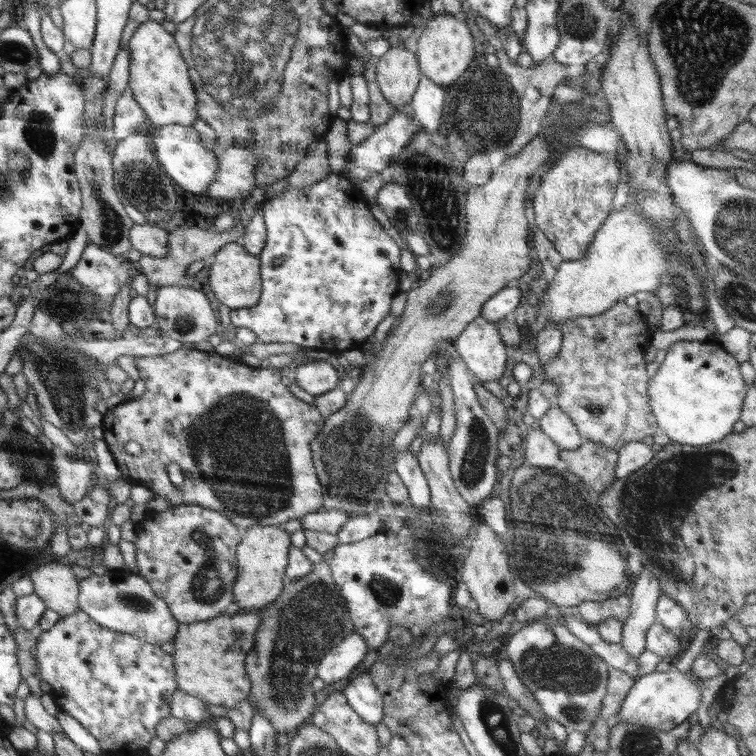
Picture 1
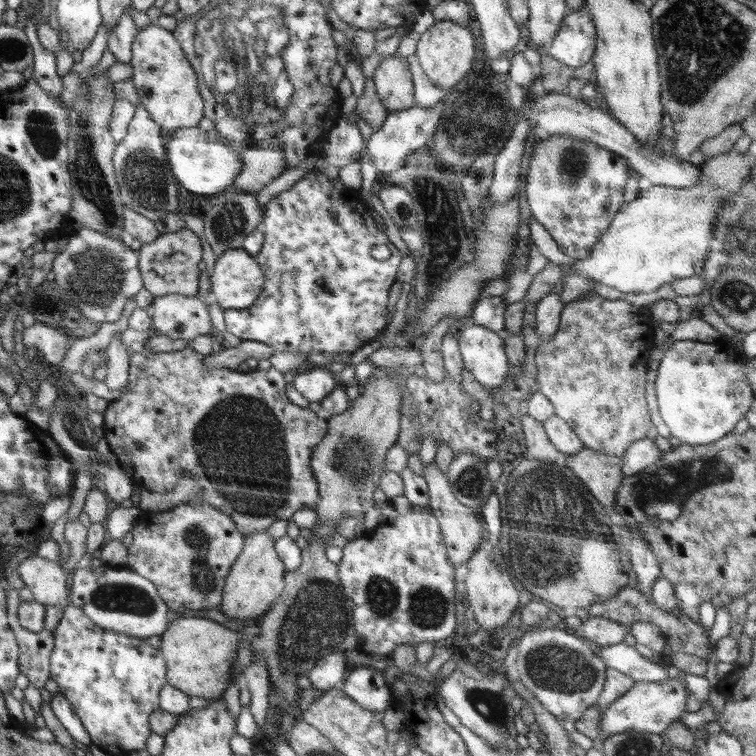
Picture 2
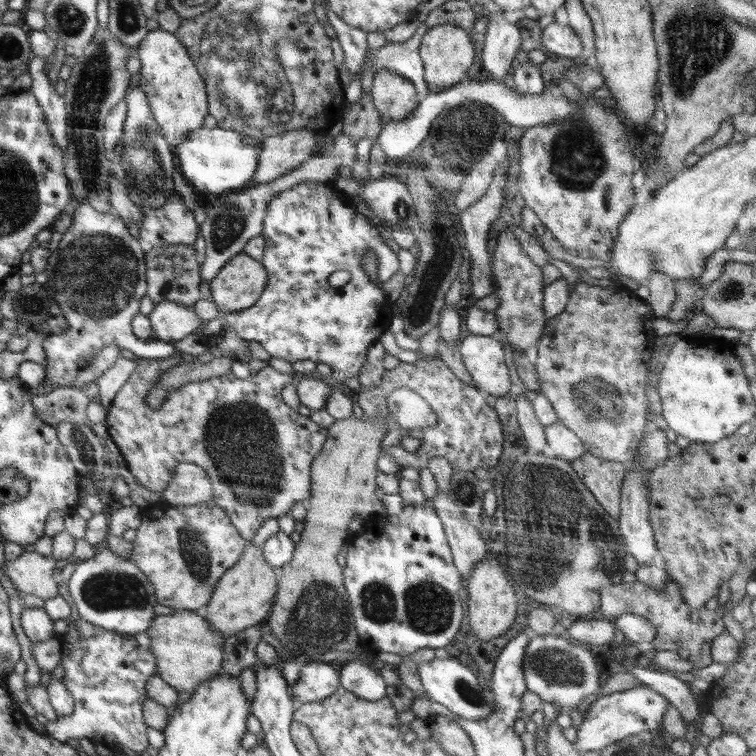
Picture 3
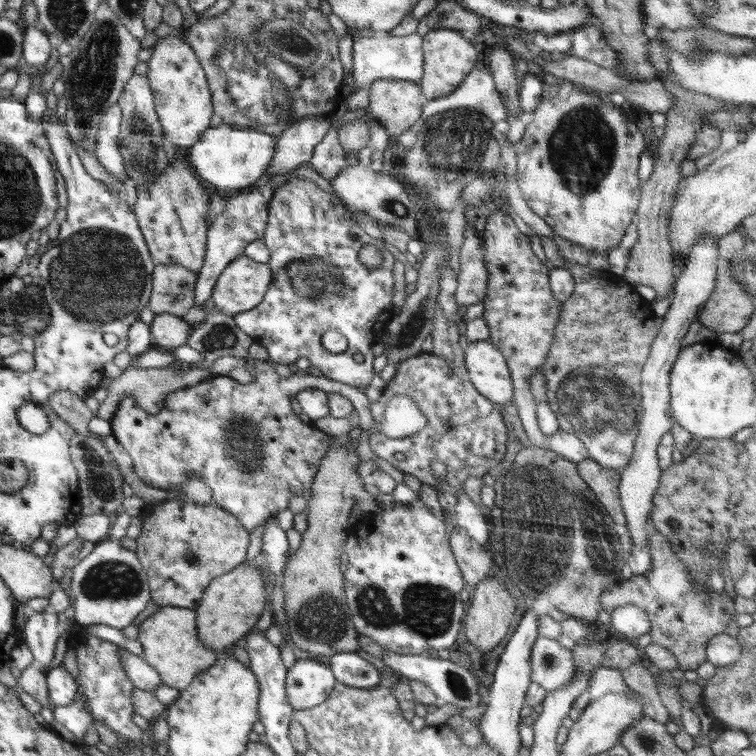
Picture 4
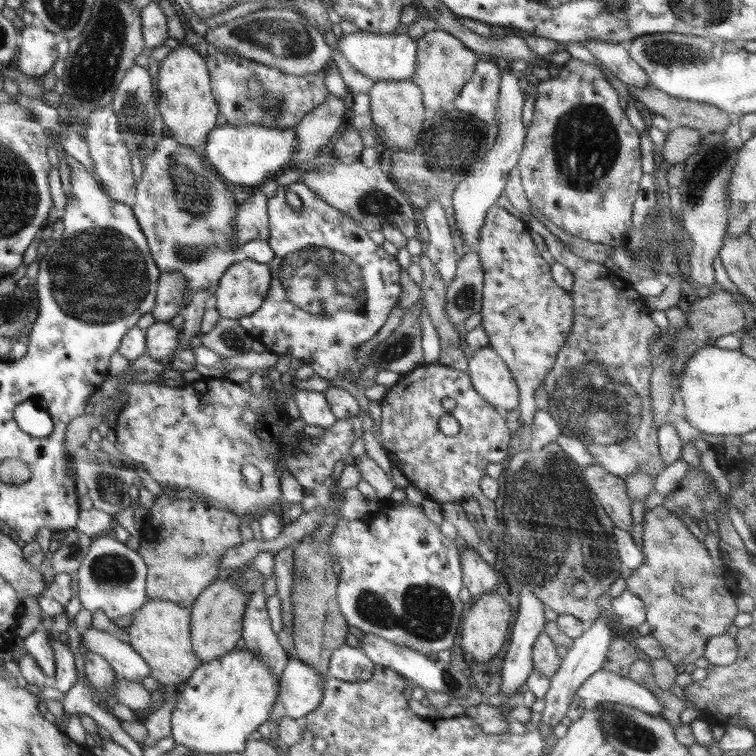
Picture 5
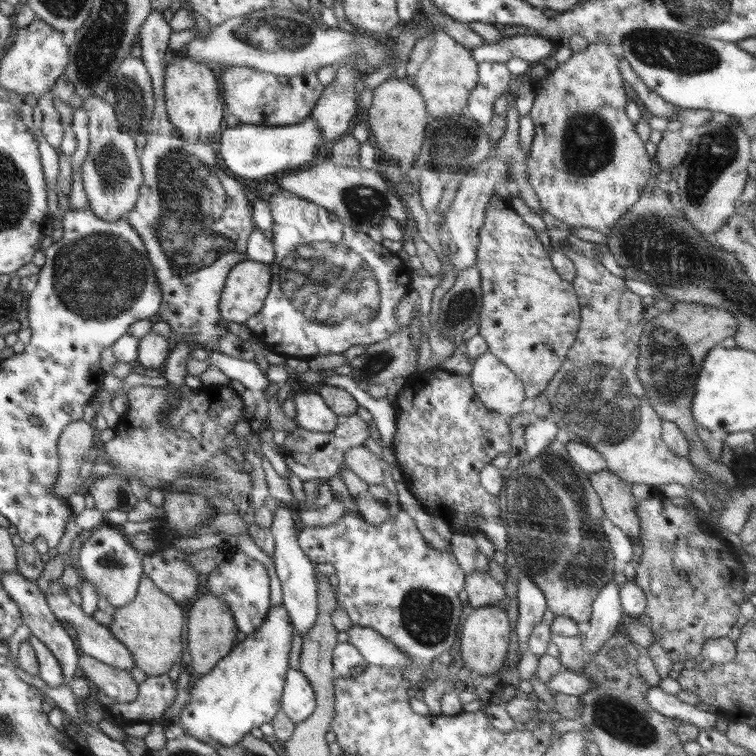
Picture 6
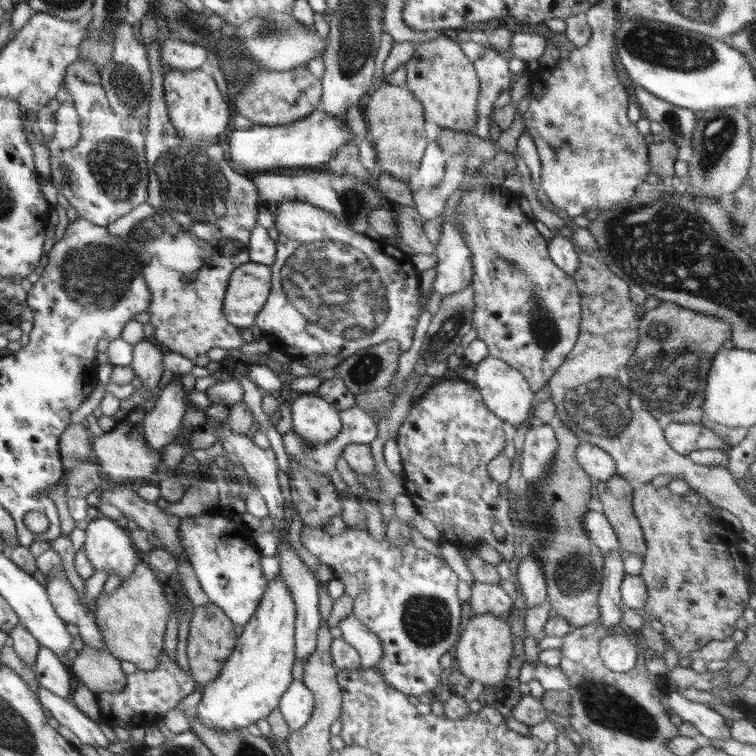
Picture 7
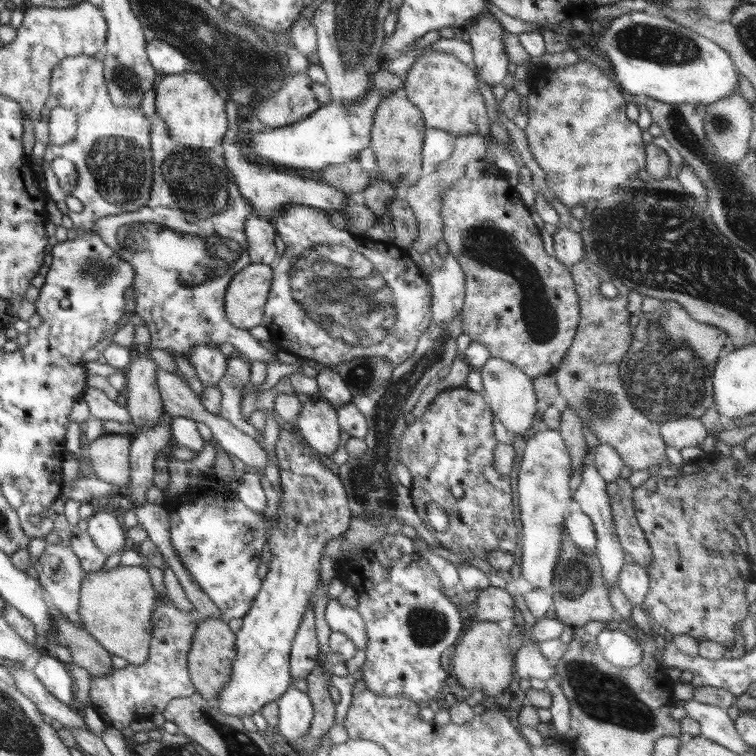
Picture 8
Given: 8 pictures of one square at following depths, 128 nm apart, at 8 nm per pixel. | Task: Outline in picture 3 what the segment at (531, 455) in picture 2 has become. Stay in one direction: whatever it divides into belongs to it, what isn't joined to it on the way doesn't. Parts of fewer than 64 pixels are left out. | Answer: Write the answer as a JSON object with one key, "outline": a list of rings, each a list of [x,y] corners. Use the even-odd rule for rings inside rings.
{"outline":[[[532,394],[519,396],[516,402],[516,413],[523,438],[527,443],[527,454],[542,454],[547,445],[545,426],[538,422],[531,404]]]}

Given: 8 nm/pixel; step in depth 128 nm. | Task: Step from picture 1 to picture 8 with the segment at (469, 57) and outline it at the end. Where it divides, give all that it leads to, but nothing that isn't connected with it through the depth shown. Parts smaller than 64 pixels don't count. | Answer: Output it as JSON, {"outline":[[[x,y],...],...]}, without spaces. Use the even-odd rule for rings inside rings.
{"outline":[[[426,49],[407,72],[402,91],[421,110],[426,129],[444,130],[455,138],[471,134],[484,137],[490,132],[491,121],[476,77],[475,68],[453,54]]]}

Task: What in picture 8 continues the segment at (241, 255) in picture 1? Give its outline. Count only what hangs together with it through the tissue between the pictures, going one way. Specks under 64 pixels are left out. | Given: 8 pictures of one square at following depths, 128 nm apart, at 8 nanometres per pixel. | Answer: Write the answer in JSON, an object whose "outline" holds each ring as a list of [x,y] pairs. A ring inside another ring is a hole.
{"outline":[[[252,262],[232,277],[226,288],[225,313],[234,326],[251,329],[263,322],[272,277],[273,265]]]}

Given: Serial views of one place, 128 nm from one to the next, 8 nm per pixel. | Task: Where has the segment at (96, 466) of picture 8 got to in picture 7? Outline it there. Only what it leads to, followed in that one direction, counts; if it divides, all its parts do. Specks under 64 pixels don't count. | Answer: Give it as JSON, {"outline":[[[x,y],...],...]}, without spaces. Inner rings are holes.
{"outline":[[[140,405],[136,406],[122,421],[116,423],[110,432],[92,440],[92,458],[99,463],[105,478],[110,482],[126,484],[132,478],[150,478],[156,472],[156,465],[162,461],[163,450],[154,451],[146,445],[146,439],[142,434],[144,416],[146,416],[146,409]]]}

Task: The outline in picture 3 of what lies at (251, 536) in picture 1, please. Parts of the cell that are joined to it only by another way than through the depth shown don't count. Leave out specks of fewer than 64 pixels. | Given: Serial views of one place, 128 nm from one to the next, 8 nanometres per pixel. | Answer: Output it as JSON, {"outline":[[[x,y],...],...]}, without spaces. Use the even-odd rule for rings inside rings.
{"outline":[[[248,542],[239,561],[218,579],[209,603],[203,608],[210,628],[228,637],[263,622],[274,605],[279,576],[279,571],[266,562],[261,548]]]}

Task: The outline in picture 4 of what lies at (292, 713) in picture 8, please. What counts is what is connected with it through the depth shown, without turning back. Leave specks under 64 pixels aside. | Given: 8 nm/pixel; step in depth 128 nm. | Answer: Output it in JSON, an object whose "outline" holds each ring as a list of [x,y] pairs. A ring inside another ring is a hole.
{"outline":[[[316,657],[299,658],[287,669],[286,696],[294,710],[314,708],[328,698],[336,683],[328,665]]]}

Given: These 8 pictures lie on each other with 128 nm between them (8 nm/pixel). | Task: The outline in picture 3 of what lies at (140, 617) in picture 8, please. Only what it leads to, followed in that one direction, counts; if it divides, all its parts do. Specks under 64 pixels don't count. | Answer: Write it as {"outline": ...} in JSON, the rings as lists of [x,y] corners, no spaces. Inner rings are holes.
{"outline":[[[183,610],[158,615],[145,632],[150,636],[150,653],[156,657],[157,674],[176,690],[191,693],[201,682],[222,672],[225,637],[210,628],[203,612]]]}

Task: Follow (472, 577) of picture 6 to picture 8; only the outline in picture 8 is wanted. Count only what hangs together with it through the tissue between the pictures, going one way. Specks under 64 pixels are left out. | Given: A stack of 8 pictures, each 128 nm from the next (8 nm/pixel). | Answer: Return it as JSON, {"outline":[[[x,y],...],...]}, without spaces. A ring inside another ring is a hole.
{"outline":[[[488,587],[483,589],[482,593],[478,593],[470,618],[476,621],[499,623],[505,618],[513,618],[515,609],[512,595],[505,589]]]}

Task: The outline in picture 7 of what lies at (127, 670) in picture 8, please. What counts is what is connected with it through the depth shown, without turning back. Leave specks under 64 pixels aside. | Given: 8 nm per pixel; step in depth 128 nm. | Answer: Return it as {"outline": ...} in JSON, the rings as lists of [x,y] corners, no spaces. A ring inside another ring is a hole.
{"outline":[[[166,651],[162,652],[160,656],[160,664],[156,666],[154,670],[147,671],[135,671],[134,673],[127,674],[125,685],[123,691],[104,691],[97,693],[97,701],[100,709],[100,721],[111,725],[112,720],[118,721],[118,726],[126,728],[126,730],[131,731],[135,726],[149,727],[156,725],[158,722],[162,721],[166,712],[174,708],[178,703],[180,703],[183,698],[194,696],[197,694],[199,686],[194,680],[194,677],[188,671],[183,671],[176,662],[172,662],[168,657]]]}

